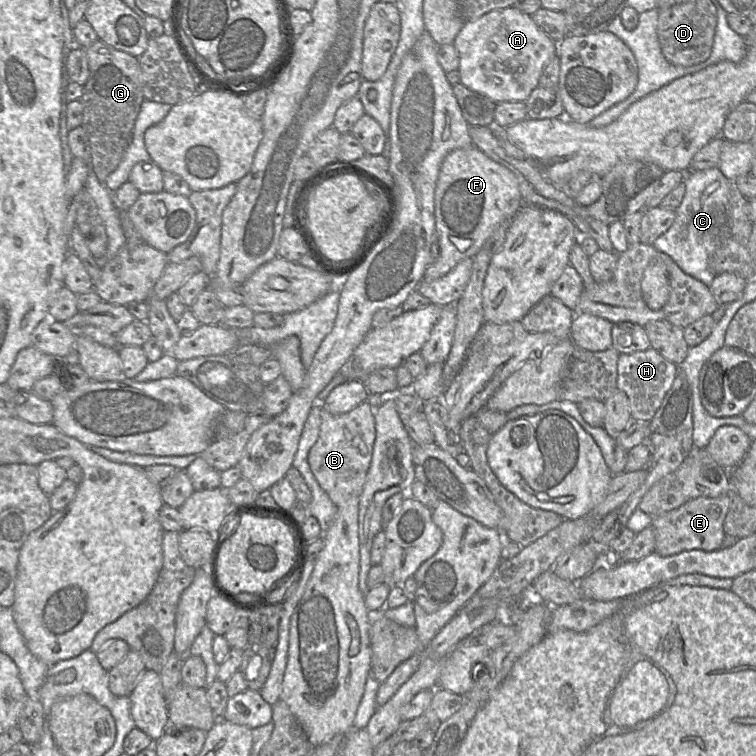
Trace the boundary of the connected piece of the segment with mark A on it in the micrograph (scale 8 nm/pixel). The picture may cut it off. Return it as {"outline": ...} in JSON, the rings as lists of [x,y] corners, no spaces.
{"outline":[[[515,7],[488,12],[473,22],[466,22],[453,42],[459,56],[460,83],[468,89],[489,97],[494,103],[525,102],[538,86],[543,69],[558,55],[558,42],[552,40],[532,17]]]}

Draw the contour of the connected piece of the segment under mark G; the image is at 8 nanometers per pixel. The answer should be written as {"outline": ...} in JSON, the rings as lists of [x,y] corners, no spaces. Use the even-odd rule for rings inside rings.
{"outline":[[[99,39],[84,49],[90,76],[79,99],[84,107],[82,126],[90,141],[91,168],[99,181],[104,183],[107,176],[116,170],[132,141],[135,122],[145,100],[142,74],[138,58],[118,51]]]}

